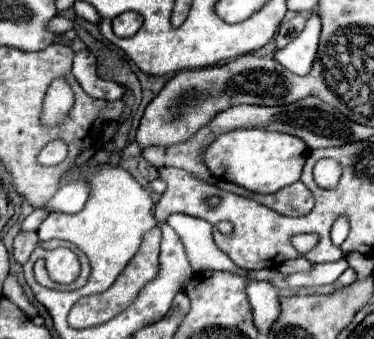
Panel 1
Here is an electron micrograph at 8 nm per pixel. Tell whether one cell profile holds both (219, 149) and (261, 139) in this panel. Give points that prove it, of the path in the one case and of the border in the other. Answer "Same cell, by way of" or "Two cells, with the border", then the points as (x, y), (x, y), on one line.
Same cell, by way of (240, 152)

